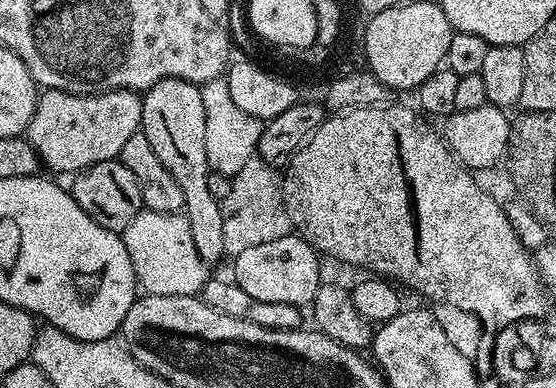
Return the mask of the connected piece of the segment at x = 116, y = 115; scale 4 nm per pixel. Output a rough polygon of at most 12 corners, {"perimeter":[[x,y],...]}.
{"perimeter":[[43,89],[24,137],[51,175],[115,161],[133,90]]}

